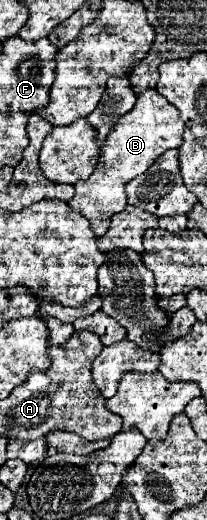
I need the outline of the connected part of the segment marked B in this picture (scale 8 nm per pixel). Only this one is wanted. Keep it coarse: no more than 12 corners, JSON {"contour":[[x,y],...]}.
{"contour":[[154,88],[108,134],[68,206],[94,234],[126,206],[126,182],[180,148],[184,122]]}

